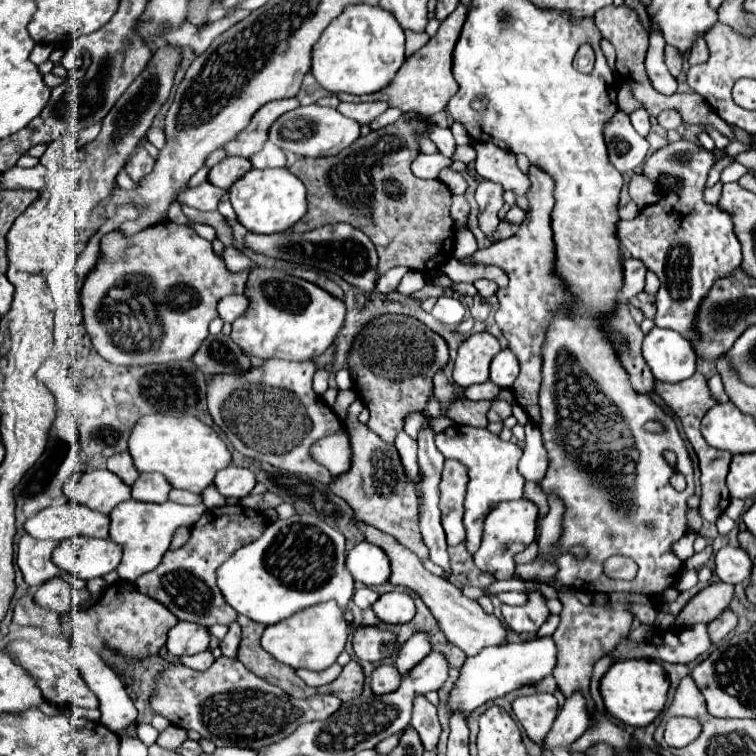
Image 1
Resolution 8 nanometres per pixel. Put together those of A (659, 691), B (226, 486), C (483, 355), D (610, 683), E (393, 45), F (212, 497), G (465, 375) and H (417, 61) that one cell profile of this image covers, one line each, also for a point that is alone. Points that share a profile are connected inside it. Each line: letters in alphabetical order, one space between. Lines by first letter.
A D
B
C G
E
F
H

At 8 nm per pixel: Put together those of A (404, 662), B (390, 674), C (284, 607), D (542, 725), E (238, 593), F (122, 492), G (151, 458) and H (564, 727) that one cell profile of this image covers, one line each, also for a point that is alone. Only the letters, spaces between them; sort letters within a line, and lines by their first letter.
A
B
C E
D
F
G
H

